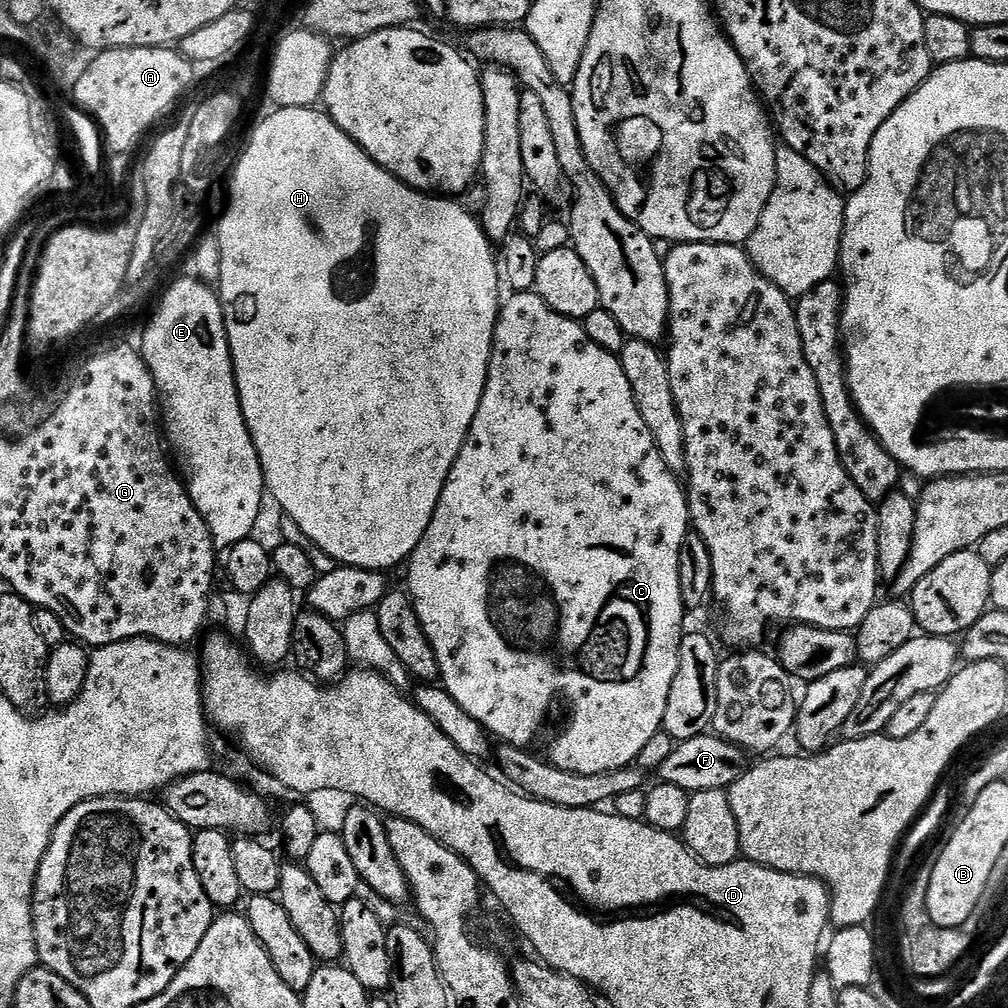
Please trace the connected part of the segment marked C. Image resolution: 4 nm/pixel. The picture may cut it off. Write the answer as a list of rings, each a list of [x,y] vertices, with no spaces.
[[[533,290],[533,291],[529,291],[529,292],[517,292],[517,293],[515,293],[515,294],[512,294],[512,295],[509,295],[509,297],[510,297],[510,298],[509,298],[509,300],[508,300],[508,297],[507,297],[507,299],[505,299],[505,300],[504,300],[504,301],[503,301],[503,304],[502,304],[502,307],[501,307],[501,310],[500,310],[500,315],[499,315],[499,316],[497,316],[497,317],[496,317],[496,333],[495,333],[495,334],[494,334],[494,338],[493,338],[493,339],[492,339],[492,357],[491,357],[491,358],[490,358],[490,362],[489,362],[489,363],[488,363],[488,381],[487,381],[487,382],[486,382],[486,386],[485,386],[485,387],[484,387],[484,393],[483,393],[483,394],[482,394],[482,402],[478,402],[478,414],[474,414],[474,422],[473,422],[473,423],[472,423],[472,425],[471,425],[471,426],[470,426],[470,430],[469,430],[469,431],[468,431],[468,437],[467,437],[467,438],[466,438],[466,442],[465,442],[465,443],[464,443],[464,445],[463,445],[463,446],[462,446],[462,450],[461,450],[461,451],[460,451],[460,453],[459,453],[459,454],[458,454],[458,458],[457,458],[457,459],[456,459],[456,461],[455,461],[455,462],[454,462],[454,466],[453,466],[453,467],[452,467],[452,469],[451,469],[451,470],[450,470],[450,478],[446,478],[446,486],[442,486],[442,498],[438,498],[438,506],[437,506],[437,507],[436,507],[436,509],[435,509],[435,510],[434,510],[434,518],[433,518],[433,519],[432,519],[432,521],[431,521],[431,522],[430,522],[430,526],[426,526],[426,534],[422,534],[422,538],[421,538],[421,539],[420,539],[420,541],[419,541],[419,542],[418,542],[418,546],[417,546],[417,547],[416,547],[416,548],[415,548],[415,549],[414,549],[414,551],[413,551],[413,552],[412,552],[412,555],[411,555],[411,556],[409,556],[409,557],[408,557],[408,559],[407,559],[407,561],[406,561],[406,569],[407,569],[407,568],[408,568],[408,585],[406,585],[406,591],[407,591],[407,593],[408,593],[408,595],[409,595],[409,596],[411,596],[411,597],[412,597],[412,605],[413,605],[413,606],[414,606],[414,610],[415,610],[415,611],[416,611],[416,613],[417,613],[417,614],[418,614],[418,622],[419,622],[419,623],[420,623],[420,625],[421,625],[421,626],[422,626],[422,630],[423,630],[423,631],[424,631],[424,633],[425,633],[425,634],[426,634],[426,638],[427,638],[427,639],[428,639],[428,641],[429,641],[429,642],[430,642],[430,646],[434,646],[434,654],[438,654],[438,666],[439,666],[439,667],[440,667],[440,680],[441,680],[441,681],[442,681],[442,687],[444,687],[444,689],[445,689],[445,690],[447,690],[447,691],[448,691],[448,693],[450,693],[450,695],[452,695],[452,697],[453,697],[453,698],[454,698],[454,702],[458,702],[458,706],[462,706],[462,710],[466,710],[466,714],[470,714],[470,718],[474,718],[474,719],[475,719],[475,720],[476,720],[476,721],[477,721],[477,722],[479,722],[479,723],[480,723],[480,725],[482,725],[482,726],[483,726],[483,727],[484,727],[484,730],[485,730],[485,732],[487,732],[487,733],[489,733],[489,734],[492,734],[492,733],[495,733],[495,732],[494,732],[494,731],[496,731],[496,732],[520,732],[520,734],[527,734],[527,732],[529,732],[529,731],[530,731],[530,730],[535,730],[535,729],[536,729],[536,724],[540,724],[540,716],[544,716],[544,708],[548,708],[548,700],[552,700],[552,696],[556,696],[556,692],[560,692],[560,696],[568,696],[568,700],[572,700],[572,705],[573,705],[573,706],[574,706],[574,710],[575,710],[575,712],[576,712],[576,716],[575,716],[575,718],[574,718],[574,719],[573,719],[573,720],[572,720],[572,728],[568,728],[568,732],[564,732],[564,740],[560,740],[560,744],[556,744],[556,757],[555,757],[555,758],[553,758],[553,760],[551,760],[551,761],[550,761],[550,763],[552,763],[552,764],[553,764],[553,765],[554,765],[554,766],[558,766],[558,767],[559,767],[559,768],[561,768],[561,769],[562,769],[562,770],[570,770],[570,774],[606,774],[606,773],[607,773],[607,772],[613,772],[613,771],[614,771],[614,770],[618,770],[618,769],[619,769],[619,768],[627,768],[627,767],[629,767],[629,766],[632,766],[632,765],[635,765],[635,764],[636,764],[636,759],[637,759],[637,758],[638,758],[638,754],[642,754],[642,749],[644,749],[644,747],[645,747],[645,746],[646,746],[646,742],[650,742],[650,738],[654,738],[654,734],[658,734],[658,733],[659,733],[659,732],[661,732],[661,731],[662,731],[662,729],[663,729],[663,726],[664,726],[664,715],[665,715],[665,714],[666,714],[666,698],[670,698],[670,686],[674,686],[674,674],[678,674],[678,650],[679,650],[679,649],[680,649],[680,639],[682,639],[682,637],[683,637],[683,636],[684,636],[684,635],[686,635],[686,628],[683,628],[683,624],[684,624],[684,615],[686,615],[686,609],[685,609],[685,606],[684,606],[684,603],[683,603],[683,602],[682,602],[682,590],[681,590],[681,589],[680,589],[680,587],[679,587],[679,586],[678,586],[678,554],[679,554],[679,553],[680,553],[680,551],[681,551],[681,550],[682,550],[682,542],[683,542],[683,541],[684,541],[684,539],[686,539],[686,537],[687,537],[687,536],[688,536],[688,533],[689,533],[689,531],[690,531],[690,517],[689,517],[689,514],[688,514],[688,497],[687,497],[687,495],[686,495],[686,488],[685,488],[685,485],[684,485],[684,484],[683,484],[683,483],[681,483],[681,481],[680,481],[680,484],[679,484],[679,482],[678,482],[678,481],[676,481],[676,480],[679,480],[679,479],[678,479],[678,476],[677,476],[677,473],[674,473],[674,472],[672,472],[672,471],[670,471],[670,470],[669,470],[669,468],[668,468],[668,467],[667,467],[667,466],[666,466],[666,462],[662,462],[662,454],[661,454],[661,453],[660,453],[660,451],[659,451],[659,450],[658,450],[658,446],[657,446],[657,445],[656,445],[656,443],[655,443],[655,442],[654,442],[654,434],[650,434],[650,429],[649,429],[649,428],[647,428],[647,427],[646,427],[646,422],[642,422],[642,414],[638,414],[638,402],[634,402],[634,390],[630,390],[630,382],[629,382],[629,380],[627,380],[627,378],[626,378],[626,370],[622,370],[622,366],[621,366],[621,365],[620,365],[620,358],[619,358],[619,355],[617,355],[617,353],[614,353],[614,352],[607,352],[607,351],[606,351],[606,350],[605,350],[605,348],[603,348],[603,347],[602,347],[602,346],[598,346],[598,345],[597,345],[597,344],[596,344],[596,343],[595,343],[595,342],[594,342],[594,338],[590,338],[590,334],[586,334],[586,330],[585,330],[585,329],[584,329],[584,326],[583,326],[583,323],[581,323],[581,321],[578,321],[578,320],[571,320],[571,319],[570,319],[570,318],[566,318],[566,317],[565,317],[565,316],[563,316],[563,315],[562,315],[562,314],[558,314],[558,313],[557,313],[557,312],[556,312],[556,311],[555,311],[555,310],[553,310],[553,308],[551,308],[551,307],[550,307],[550,306],[546,306],[546,302],[545,302],[545,301],[544,301],[544,299],[542,299],[542,297],[540,297],[540,295],[538,295],[538,293],[536,293],[536,291],[534,291],[534,290]]]

